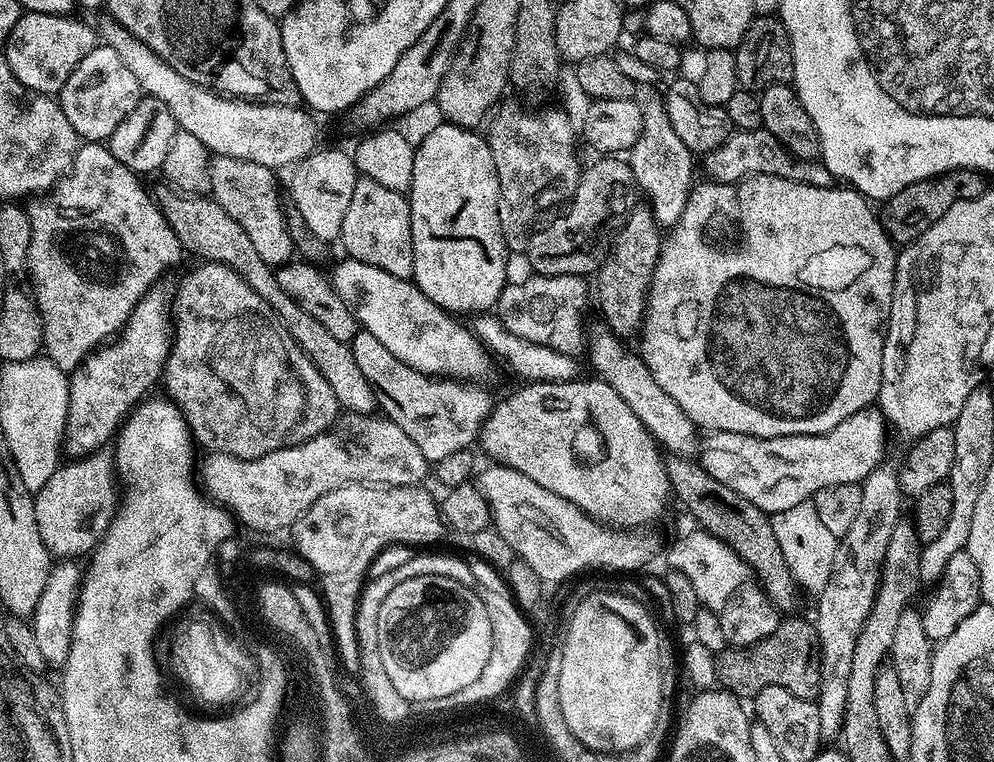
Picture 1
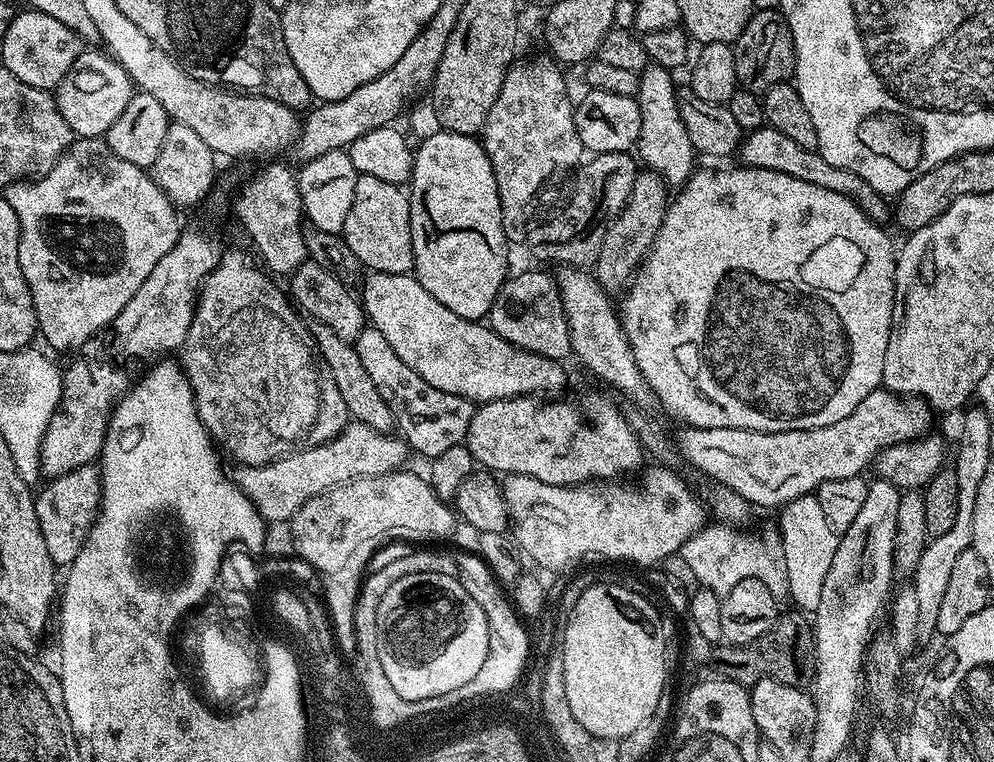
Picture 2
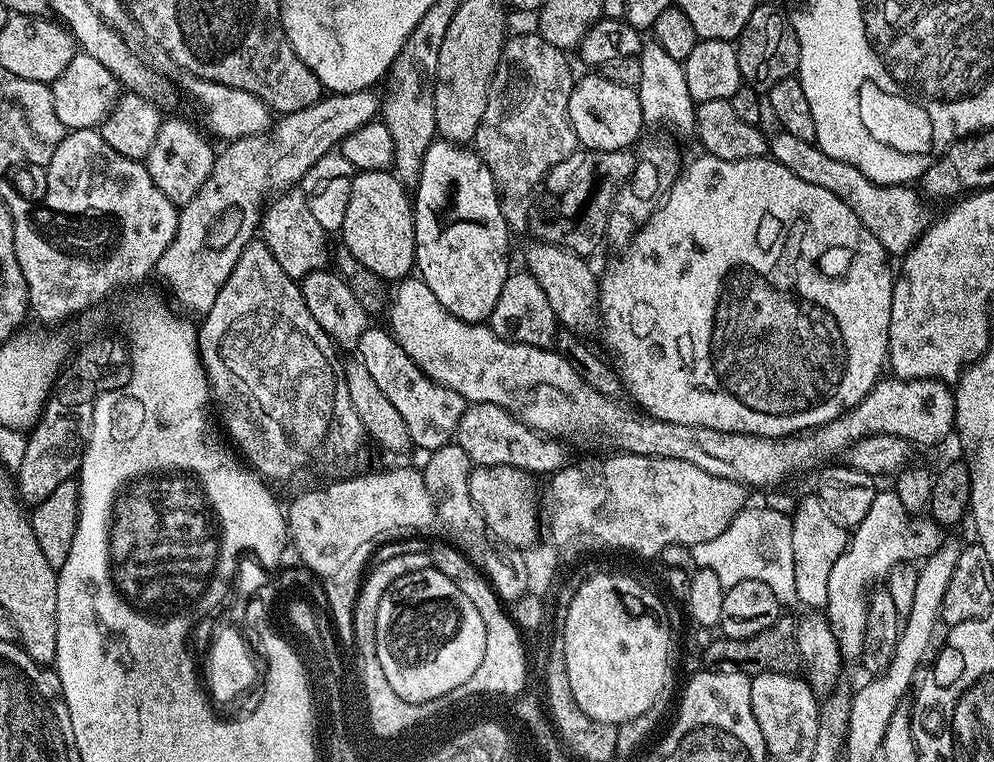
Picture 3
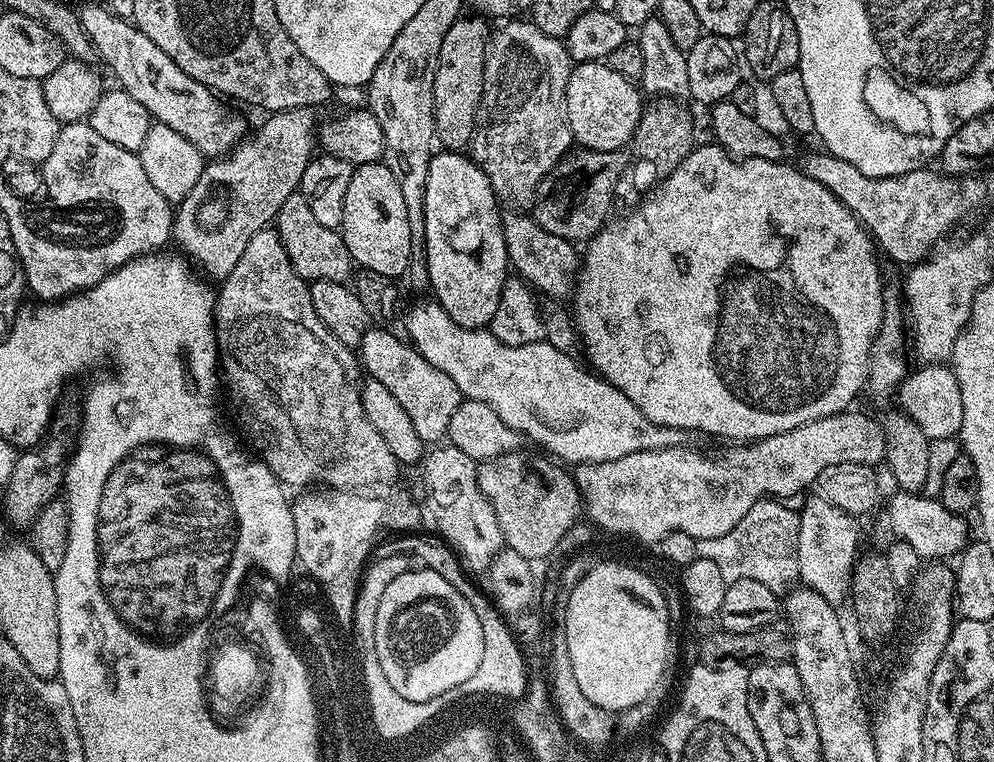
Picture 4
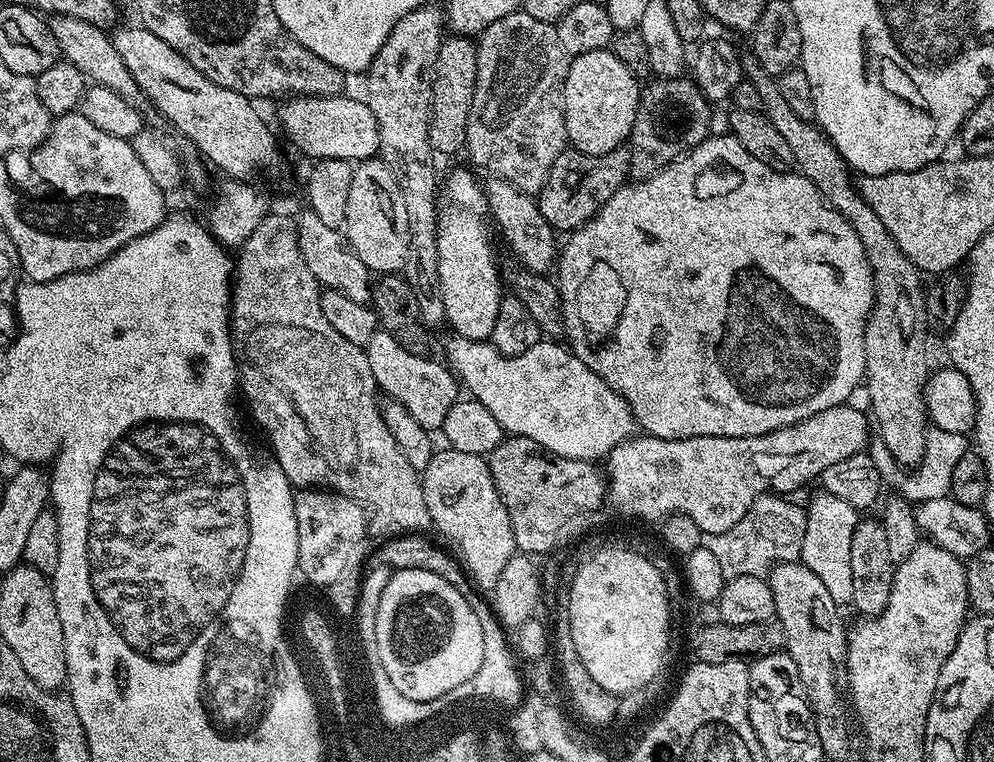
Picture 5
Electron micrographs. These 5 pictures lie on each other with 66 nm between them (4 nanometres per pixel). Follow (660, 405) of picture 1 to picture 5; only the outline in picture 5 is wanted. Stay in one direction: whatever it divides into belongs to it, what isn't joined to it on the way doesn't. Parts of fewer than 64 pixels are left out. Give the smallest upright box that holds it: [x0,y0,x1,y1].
[483,179,558,274]

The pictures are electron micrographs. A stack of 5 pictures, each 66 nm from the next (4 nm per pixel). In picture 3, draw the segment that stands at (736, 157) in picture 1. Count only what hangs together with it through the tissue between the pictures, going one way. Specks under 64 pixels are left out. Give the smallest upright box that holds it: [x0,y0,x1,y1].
[770,130,929,258]

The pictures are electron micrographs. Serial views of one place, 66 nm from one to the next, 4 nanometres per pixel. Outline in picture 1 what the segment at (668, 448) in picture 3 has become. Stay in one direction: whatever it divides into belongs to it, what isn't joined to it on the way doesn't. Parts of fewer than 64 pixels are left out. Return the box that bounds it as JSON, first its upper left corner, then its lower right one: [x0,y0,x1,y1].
[330,258,890,514]

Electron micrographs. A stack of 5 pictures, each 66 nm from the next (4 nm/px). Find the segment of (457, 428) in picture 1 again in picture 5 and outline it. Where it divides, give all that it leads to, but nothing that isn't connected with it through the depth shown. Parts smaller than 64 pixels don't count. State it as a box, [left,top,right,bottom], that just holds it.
[366,330,458,430]

